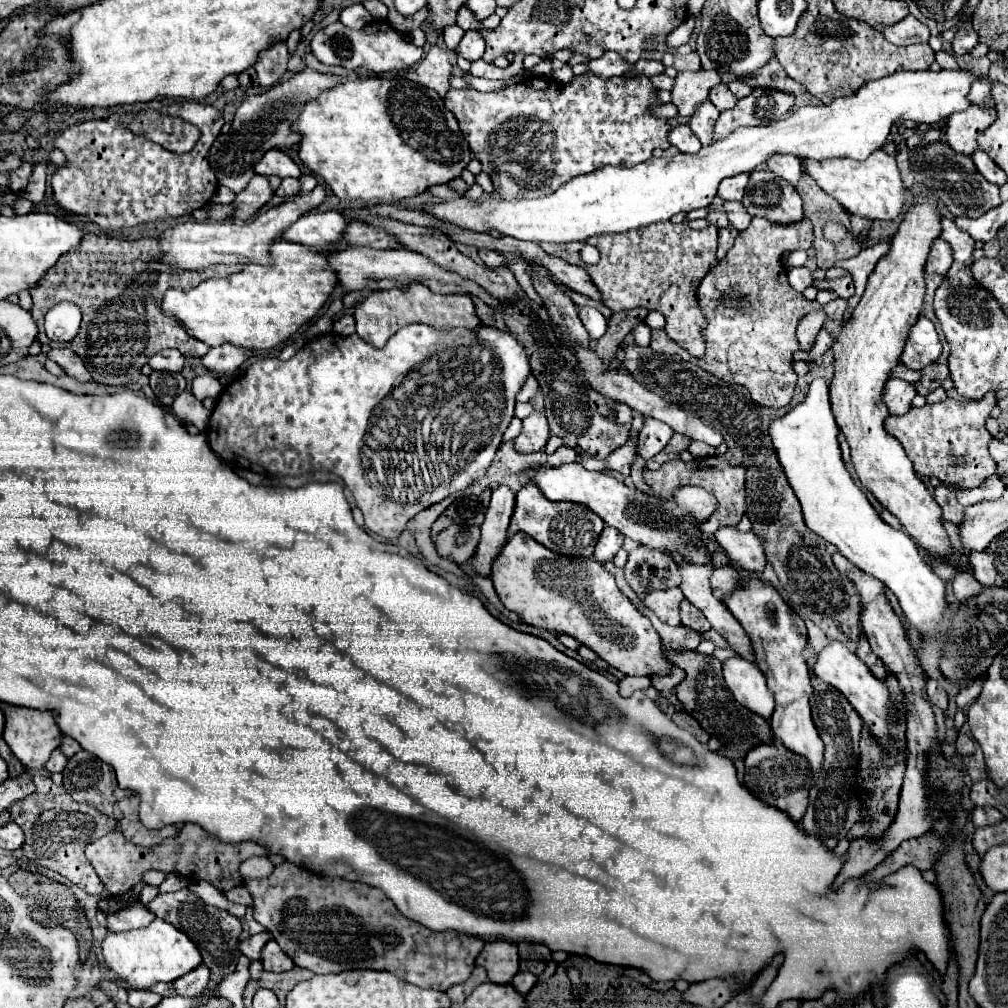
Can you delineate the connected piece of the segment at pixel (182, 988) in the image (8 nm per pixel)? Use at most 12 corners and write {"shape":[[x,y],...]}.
{"shape":[[199,964],[177,978],[173,988],[181,996],[203,994],[209,968]]}

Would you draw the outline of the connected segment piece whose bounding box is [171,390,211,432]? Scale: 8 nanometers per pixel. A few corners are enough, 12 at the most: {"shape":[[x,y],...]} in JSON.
{"shape":[[181,392],[173,406],[179,420],[205,432],[211,410],[193,392]]}

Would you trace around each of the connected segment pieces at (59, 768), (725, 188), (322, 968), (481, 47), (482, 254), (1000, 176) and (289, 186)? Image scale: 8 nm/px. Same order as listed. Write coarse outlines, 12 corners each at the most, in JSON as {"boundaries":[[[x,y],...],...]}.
{"boundaries":[[[53,750],[45,764],[49,772],[63,772],[67,758]],[[749,174],[721,182],[717,194],[723,200],[741,200]],[[283,862],[245,882],[299,968],[445,992],[485,942]],[[477,30],[465,32],[457,52],[471,62],[483,58],[485,40]],[[479,250],[481,258],[487,266],[497,268],[505,266],[505,260],[495,250]],[[981,148],[973,152],[977,170],[993,184],[1007,182],[999,166]],[[283,178],[277,196],[293,196],[299,192],[297,178]]]}

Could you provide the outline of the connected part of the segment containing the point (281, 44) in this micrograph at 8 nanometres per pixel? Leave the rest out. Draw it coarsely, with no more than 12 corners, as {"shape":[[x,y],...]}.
{"shape":[[275,40],[259,52],[255,70],[261,86],[273,86],[287,72],[289,50]]}

